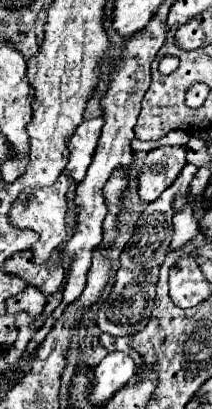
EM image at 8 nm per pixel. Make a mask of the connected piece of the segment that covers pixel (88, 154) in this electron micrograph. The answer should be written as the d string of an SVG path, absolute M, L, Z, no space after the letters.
M94 118L94 120L84 120L76 132L72 134L70 142L68 142L68 150L70 150L70 160L66 166L66 172L70 174L70 178L78 184L90 162L92 162L92 154L96 150L98 138L100 138L100 130L102 130L102 118Z

